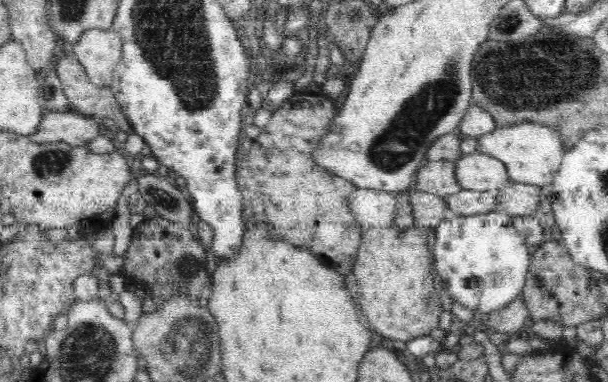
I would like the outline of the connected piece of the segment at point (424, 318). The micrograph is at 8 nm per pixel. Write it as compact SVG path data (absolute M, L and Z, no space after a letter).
M373 227L367 233L362 233L361 245L358 249L357 261L352 267L356 277L359 312L365 325L389 340L409 342L417 337L429 336L439 325L444 313L437 291L433 286L433 265L431 251L427 246L426 230L419 227L408 228L406 231L397 228Z

